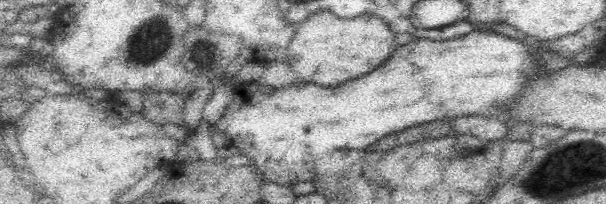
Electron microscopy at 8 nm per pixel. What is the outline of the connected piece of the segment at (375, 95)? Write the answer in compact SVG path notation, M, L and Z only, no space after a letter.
M473 30L462 37L451 39L450 41L436 41L431 39L424 39L415 37L413 41L408 44L397 46L395 52L387 59L387 62L383 63L383 66L379 70L375 70L373 74L367 74L363 78L355 78L343 86L337 86L337 88L327 88L327 86L315 86L315 84L305 83L305 86L297 88L295 85L291 85L291 88L277 88L275 87L262 87L257 83L251 83L249 85L243 84L240 88L237 88L240 99L238 102L229 105L223 115L221 121L216 126L210 127L213 131L225 132L225 136L228 138L229 145L237 146L241 150L242 154L245 154L247 158L254 160L253 167L256 169L260 176L260 179L267 182L276 182L283 186L290 186L295 182L307 182L311 181L314 174L314 162L327 152L333 150L333 148L347 148L347 150L361 150L361 148L367 148L369 144L377 142L379 138L387 136L387 134L393 134L393 132L399 132L403 128L409 128L409 126L415 126L415 124L423 124L423 122L433 122L433 120L439 120L439 118L455 118L455 116L475 116L475 114L485 114L487 110L493 110L493 108L499 108L501 104L509 104L515 100L515 96L523 90L523 84L529 82L531 74L535 74L539 70L537 66L537 50L531 50L527 48L525 44L521 44L519 40L513 40L505 34L493 34L493 32L487 32L487 30Z

